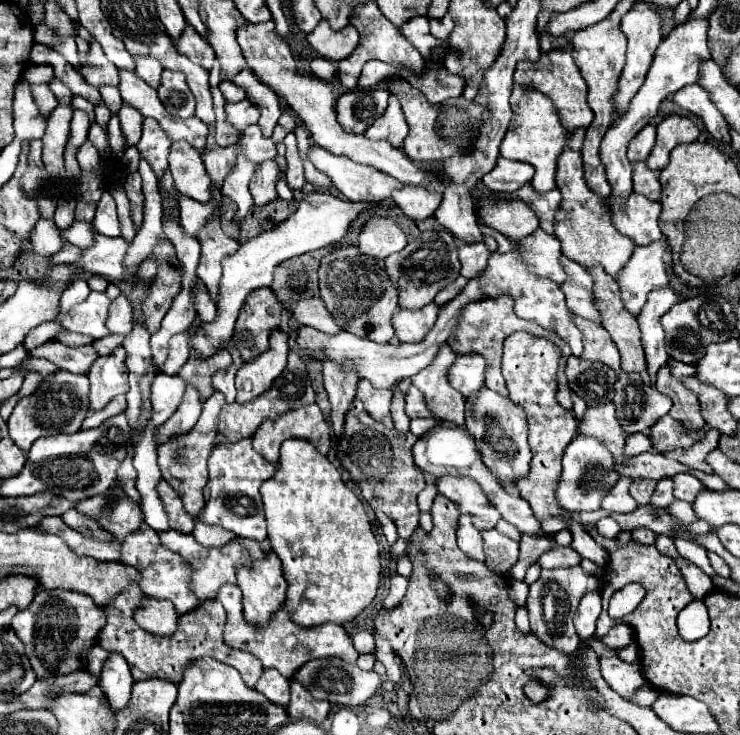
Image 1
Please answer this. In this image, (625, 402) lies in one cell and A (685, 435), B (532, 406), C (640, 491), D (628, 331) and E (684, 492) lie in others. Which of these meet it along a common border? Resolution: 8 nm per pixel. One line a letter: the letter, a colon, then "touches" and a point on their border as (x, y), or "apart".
A: touches (656, 421)
B: apart
C: apart
D: touches (639, 375)
E: apart

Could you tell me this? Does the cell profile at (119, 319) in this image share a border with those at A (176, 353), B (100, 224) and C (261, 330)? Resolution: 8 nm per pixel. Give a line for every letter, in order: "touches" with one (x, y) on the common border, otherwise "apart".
A: apart
B: apart
C: apart

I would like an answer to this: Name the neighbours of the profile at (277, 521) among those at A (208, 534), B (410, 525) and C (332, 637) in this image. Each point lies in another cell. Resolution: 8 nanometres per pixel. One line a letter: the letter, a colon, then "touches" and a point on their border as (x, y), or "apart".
A: apart
B: touches (363, 504)
C: touches (310, 626)

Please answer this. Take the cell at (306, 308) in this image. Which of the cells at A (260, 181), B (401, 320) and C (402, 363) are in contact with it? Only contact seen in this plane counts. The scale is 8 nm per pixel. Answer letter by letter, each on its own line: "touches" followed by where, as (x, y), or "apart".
A: apart
B: apart
C: touches (319, 330)

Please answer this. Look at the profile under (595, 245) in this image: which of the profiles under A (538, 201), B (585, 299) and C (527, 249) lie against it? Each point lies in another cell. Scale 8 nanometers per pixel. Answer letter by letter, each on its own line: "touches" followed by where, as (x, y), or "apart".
A: touches (557, 210)
B: touches (576, 262)
C: touches (560, 243)

